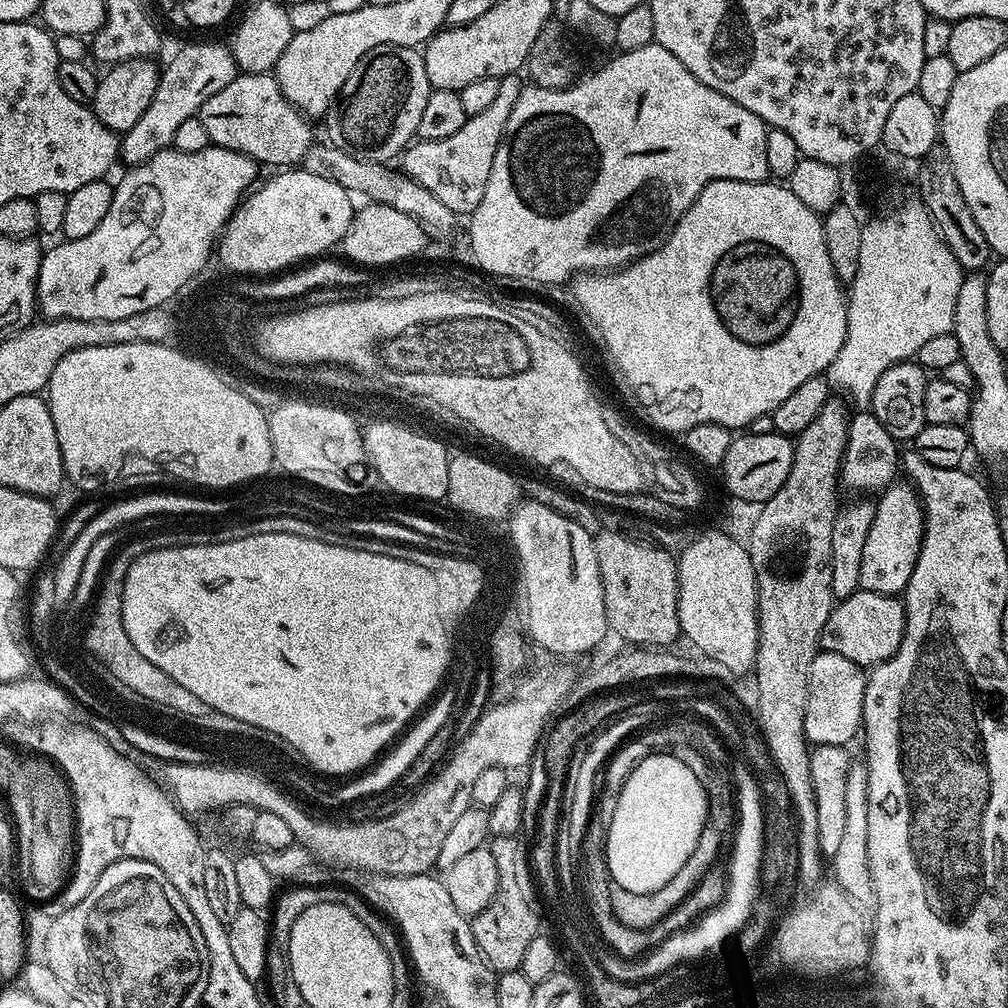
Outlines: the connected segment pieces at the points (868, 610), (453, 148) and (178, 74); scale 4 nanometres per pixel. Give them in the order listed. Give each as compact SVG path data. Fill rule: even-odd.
M858 590L833 607L820 631L819 647L825 652L842 654L860 667L875 666L896 652L904 637L904 626L904 605L899 597Z
M516 74L499 77L500 85L494 102L490 102L482 114L469 116L458 134L450 134L450 138L441 140L420 140L411 145L412 178L426 190L432 191L452 212L471 214L478 202L482 202L482 194L494 166L494 154L501 151L506 122L522 91L520 78Z
M227 43L186 45L168 65L163 65L149 108L132 129L123 133L119 159L125 160L125 165L135 166L169 147L178 125L186 118L197 115L200 107L210 98L214 98L218 90L230 86L230 82L236 79L237 75L236 59L233 58L232 49Z

